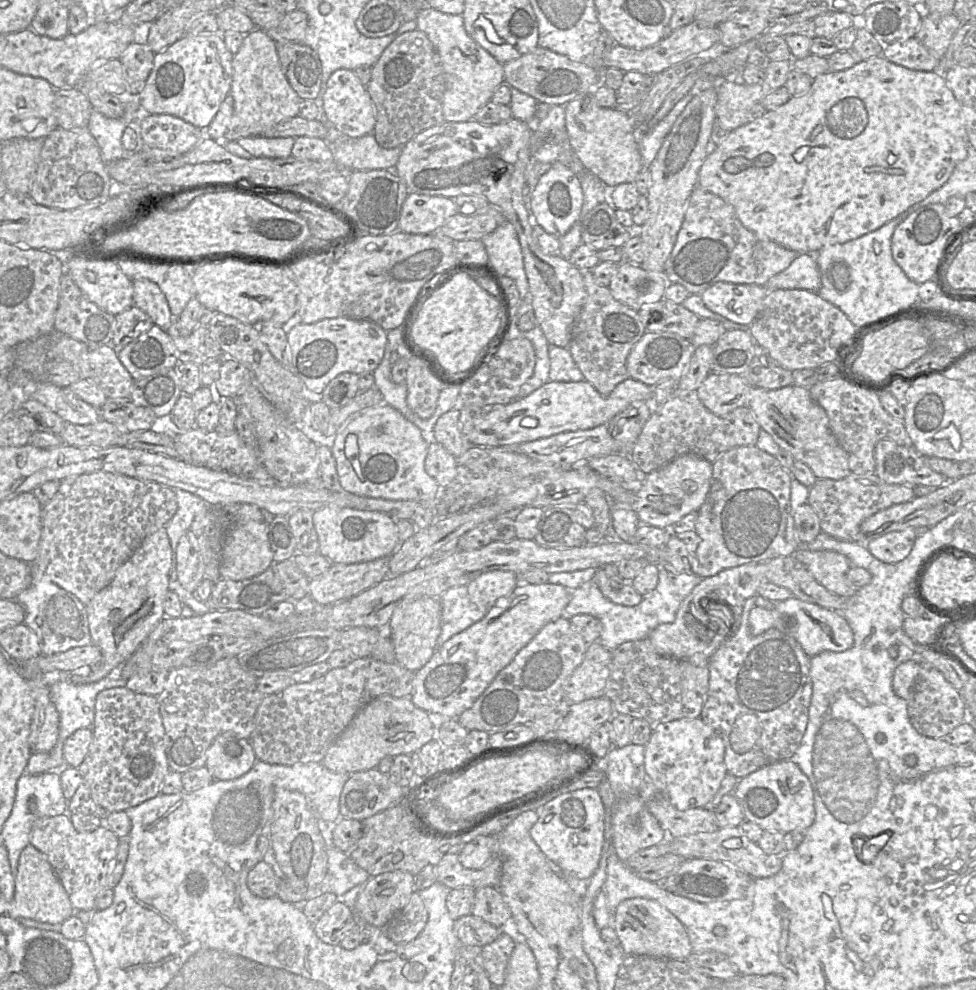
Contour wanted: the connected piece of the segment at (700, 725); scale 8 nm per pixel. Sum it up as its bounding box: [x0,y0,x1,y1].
[644,717,728,811]

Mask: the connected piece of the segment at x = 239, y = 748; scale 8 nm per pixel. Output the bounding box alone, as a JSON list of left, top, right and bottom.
[205,732,256,780]

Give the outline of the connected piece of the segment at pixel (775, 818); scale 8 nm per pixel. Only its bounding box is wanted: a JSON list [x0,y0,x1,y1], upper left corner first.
[733,760,816,831]

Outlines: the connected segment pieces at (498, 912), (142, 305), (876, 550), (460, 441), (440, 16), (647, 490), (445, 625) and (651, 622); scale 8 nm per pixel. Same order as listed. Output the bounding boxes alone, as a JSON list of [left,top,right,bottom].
[[471,887,511,928],[132,278,174,331],[865,527,918,563],[433,409,468,459],[415,7,505,122],[631,454,711,530],[436,586,487,650],[562,565,702,651]]

